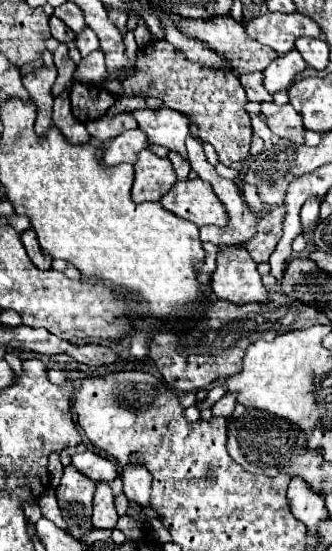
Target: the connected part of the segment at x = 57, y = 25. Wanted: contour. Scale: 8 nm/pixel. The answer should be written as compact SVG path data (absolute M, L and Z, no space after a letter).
M55 16L49 18L49 28L51 28L51 36L57 38L59 42L73 42L75 40L75 34L61 20L57 20Z

